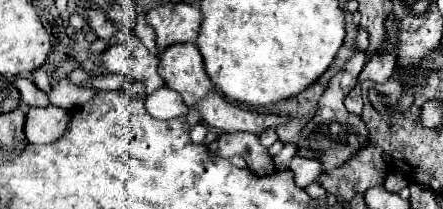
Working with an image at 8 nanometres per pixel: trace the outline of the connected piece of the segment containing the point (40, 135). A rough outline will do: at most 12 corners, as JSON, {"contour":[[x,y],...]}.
{"contour":[[57,106],[27,110],[25,136],[49,144],[63,136],[69,112]]}

